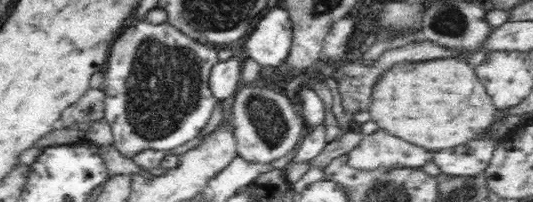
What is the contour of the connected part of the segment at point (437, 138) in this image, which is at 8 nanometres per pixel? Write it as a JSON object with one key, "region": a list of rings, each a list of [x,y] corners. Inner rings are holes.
{"region":[[[456,59],[428,61],[418,65],[398,65],[374,87],[376,91],[372,93],[372,107],[369,112],[378,126],[390,131],[392,135],[398,135],[414,145],[432,151],[466,145],[474,139],[479,139],[494,123],[496,113],[500,110],[494,104],[492,97],[486,93],[486,86],[476,77],[474,69],[464,61],[456,61]]]}

